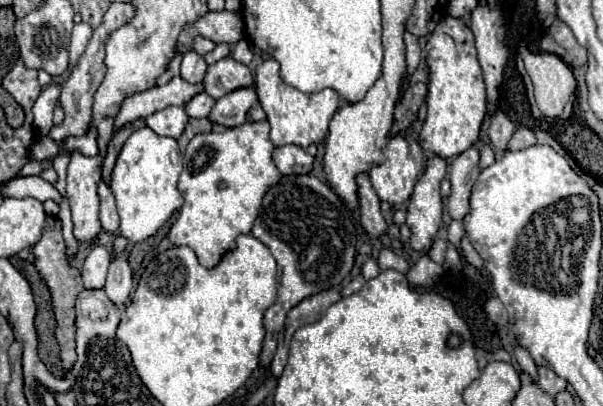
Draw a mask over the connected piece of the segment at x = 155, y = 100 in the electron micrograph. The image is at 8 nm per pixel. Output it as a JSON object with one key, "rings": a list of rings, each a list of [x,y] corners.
{"rings":[[[173,77],[167,85],[151,87],[147,91],[135,93],[121,103],[117,115],[113,117],[113,129],[119,131],[127,123],[131,123],[139,117],[149,117],[157,111],[163,111],[169,105],[185,107],[201,91],[203,91],[203,83],[191,85],[191,83],[183,81],[181,77]]]}

